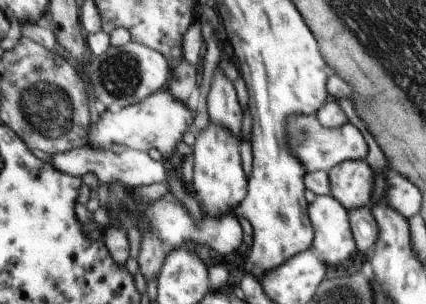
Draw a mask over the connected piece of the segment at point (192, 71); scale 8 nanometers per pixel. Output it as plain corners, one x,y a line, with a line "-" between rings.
182,62
172,67
171,75
165,84
166,92
178,102
182,102
190,109
190,114
195,114
200,106
200,88
196,82
196,67
188,62

